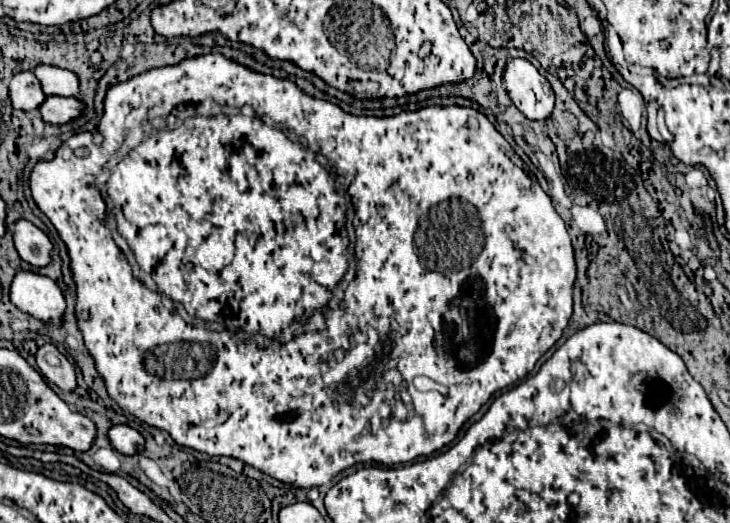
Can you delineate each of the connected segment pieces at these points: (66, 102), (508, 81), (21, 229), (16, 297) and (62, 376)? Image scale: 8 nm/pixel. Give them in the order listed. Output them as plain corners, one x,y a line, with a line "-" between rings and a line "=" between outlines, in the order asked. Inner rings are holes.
45,97
43,105
39,105
41,119
53,125
63,125
77,115
81,115
83,103
75,97
=
509,59
503,69
503,83
513,105
527,119
541,121
551,115
555,93
527,59
=
19,219
13,227
13,243
23,261
33,267
45,267
51,261
51,241
31,221
=
17,271
11,281
9,299
17,309
41,321
59,321
67,305
55,281
33,271
=
53,343
39,345
35,359
37,359
37,367
41,369
41,373
47,381
55,383
63,391
75,389
77,383
75,383
73,365
67,361
67,357
63,353
57,351
57,347

